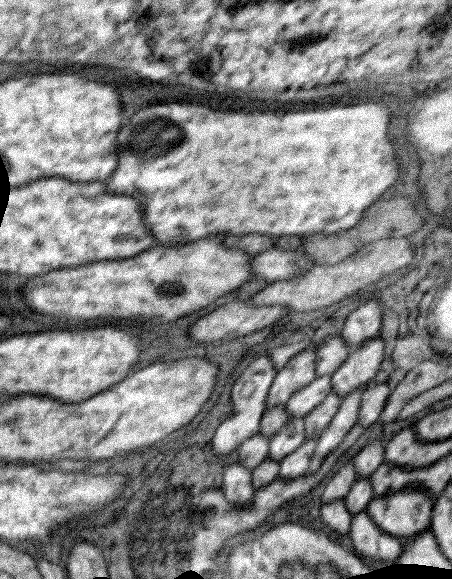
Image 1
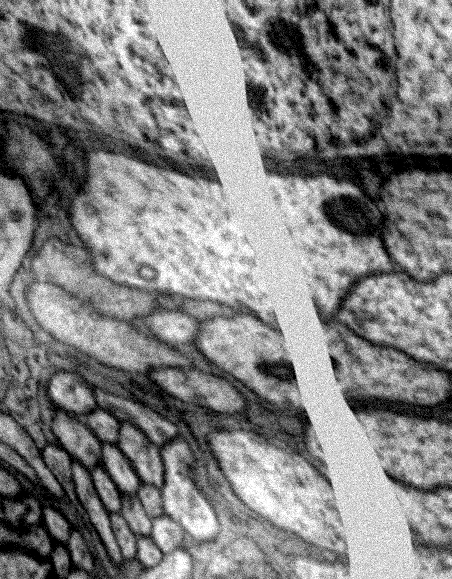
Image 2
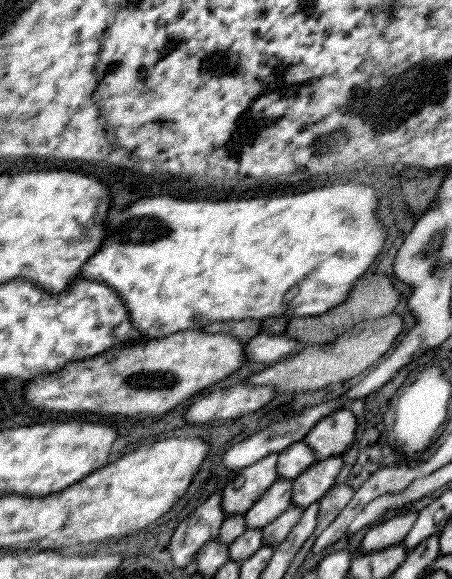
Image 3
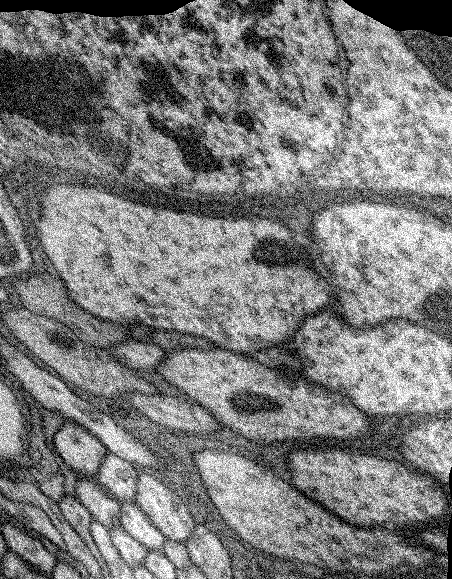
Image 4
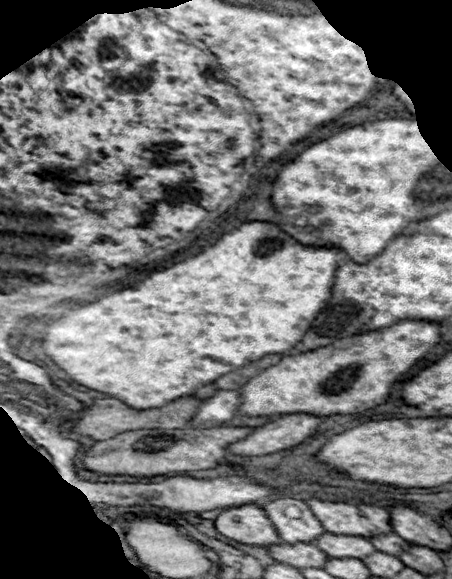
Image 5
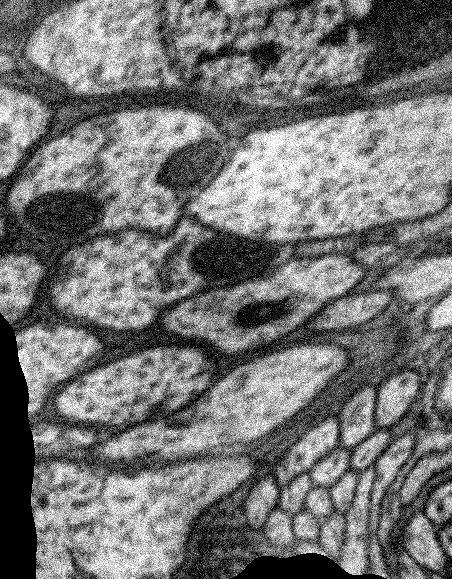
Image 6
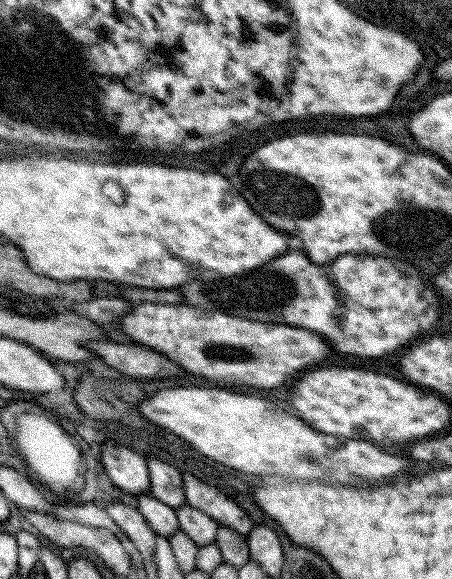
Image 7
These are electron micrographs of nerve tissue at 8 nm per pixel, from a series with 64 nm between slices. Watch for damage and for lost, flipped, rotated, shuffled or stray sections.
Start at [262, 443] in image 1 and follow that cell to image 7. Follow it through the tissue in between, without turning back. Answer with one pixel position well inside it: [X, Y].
[251, 577]

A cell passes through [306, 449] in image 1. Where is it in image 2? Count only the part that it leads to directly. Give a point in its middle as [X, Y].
[125, 539]

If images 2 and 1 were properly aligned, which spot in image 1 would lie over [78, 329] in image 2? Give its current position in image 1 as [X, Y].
[372, 275]

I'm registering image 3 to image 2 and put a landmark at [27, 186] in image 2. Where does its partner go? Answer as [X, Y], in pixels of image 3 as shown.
[413, 228]

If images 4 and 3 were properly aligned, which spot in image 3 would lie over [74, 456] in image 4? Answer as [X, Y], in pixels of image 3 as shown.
[339, 452]

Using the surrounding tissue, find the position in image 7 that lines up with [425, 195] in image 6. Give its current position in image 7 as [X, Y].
[63, 257]

